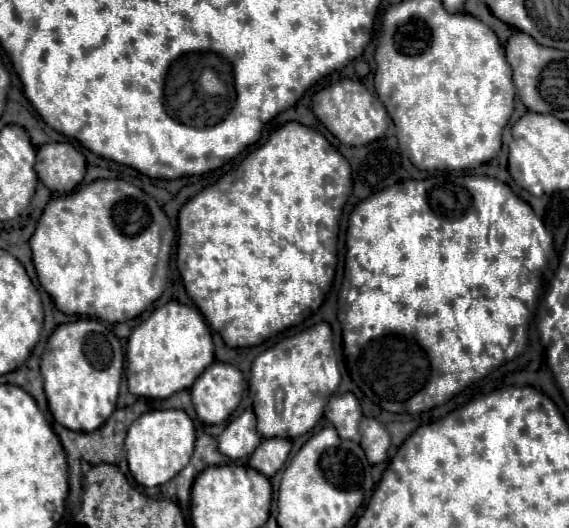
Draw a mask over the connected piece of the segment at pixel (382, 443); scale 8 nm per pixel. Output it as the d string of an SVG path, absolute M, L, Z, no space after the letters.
M364 417L360 421L360 433L362 433L362 449L368 457L368 461L382 463L386 461L386 453L390 449L390 435L384 429L382 423L378 423L374 417Z

